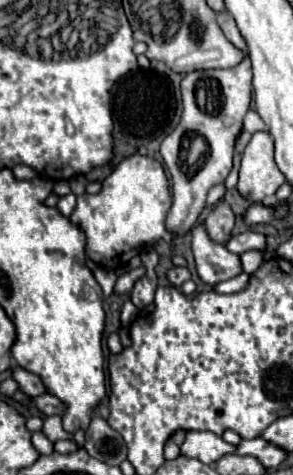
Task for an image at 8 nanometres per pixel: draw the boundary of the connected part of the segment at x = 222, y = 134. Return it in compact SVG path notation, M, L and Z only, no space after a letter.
M246 58L236 68L212 68L190 72L182 78L182 120L178 128L168 134L160 146L160 154L172 174L174 204L170 208L166 228L178 236L190 230L202 208L206 194L214 184L226 180L232 168L232 152L238 134L242 132L242 118L250 108L252 98L252 64Z

